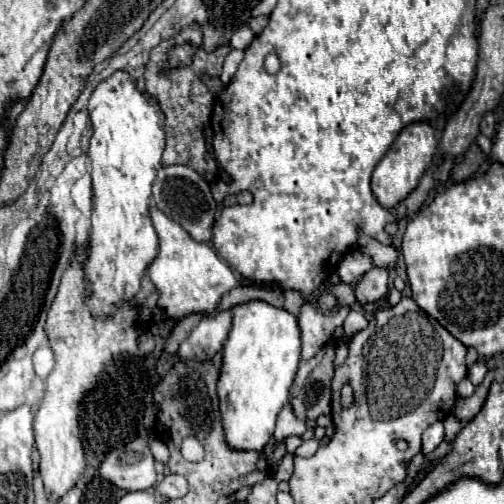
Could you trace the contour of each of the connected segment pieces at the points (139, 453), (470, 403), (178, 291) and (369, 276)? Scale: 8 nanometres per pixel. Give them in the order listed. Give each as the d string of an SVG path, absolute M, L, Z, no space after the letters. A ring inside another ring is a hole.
M138 436L130 444L112 450L100 466L100 474L124 490L150 490L156 486L150 436Z
M486 374L484 382L476 388L474 396L470 396L468 400L460 400L460 398L458 398L456 408L454 408L454 412L452 412L452 414L456 414L462 422L472 420L472 418L480 412L480 408L484 406L484 402L486 402L486 396L488 396L488 390L490 390L492 382L494 382L494 376L492 376L492 374Z
M150 208L150 216L160 238L160 250L148 272L150 280L158 288L160 308L164 308L168 318L174 320L182 320L190 314L214 316L222 296L240 286L238 276L230 270L226 262L222 262L222 258L212 250L212 246L192 240L178 222L166 218L158 208Z
M372 268L362 276L362 280L356 284L356 298L360 304L376 302L388 292L388 270L386 268Z

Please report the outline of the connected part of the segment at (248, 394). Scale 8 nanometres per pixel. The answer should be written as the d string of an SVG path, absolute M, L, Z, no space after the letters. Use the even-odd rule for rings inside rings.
M264 302L232 308L232 330L222 348L218 378L224 440L232 450L262 452L270 442L280 410L290 402L290 386L300 362L300 330L296 316Z

